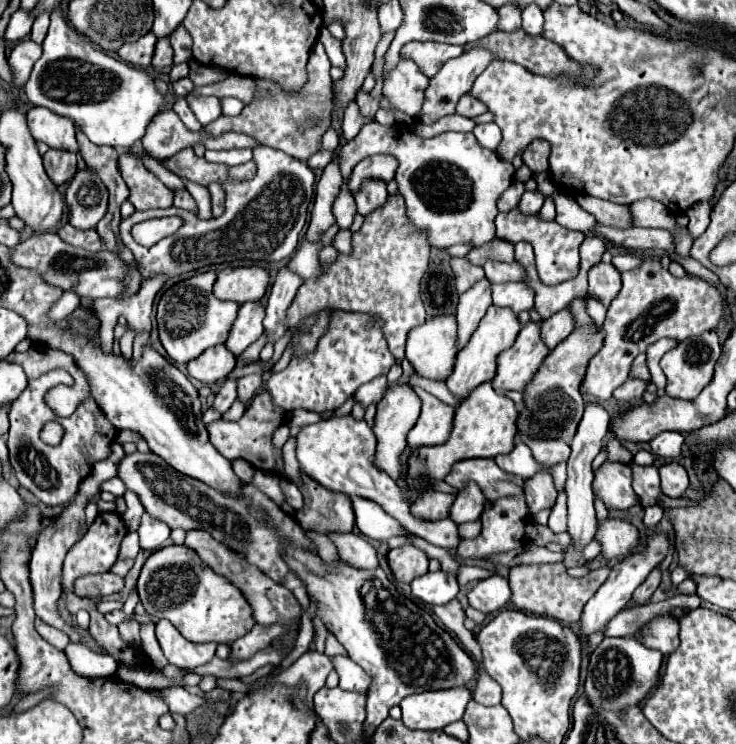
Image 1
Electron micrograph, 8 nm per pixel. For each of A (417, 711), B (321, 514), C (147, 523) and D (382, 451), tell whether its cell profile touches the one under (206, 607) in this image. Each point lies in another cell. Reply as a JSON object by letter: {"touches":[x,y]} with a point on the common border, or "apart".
{"A":"apart","B":"apart","C":{"touches":[159,548]},"D":"apart"}

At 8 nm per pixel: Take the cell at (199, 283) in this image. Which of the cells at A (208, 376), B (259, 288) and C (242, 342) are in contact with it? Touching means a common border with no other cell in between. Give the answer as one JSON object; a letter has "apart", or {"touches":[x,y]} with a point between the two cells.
{"A":{"touches":[205,350]},"B":{"touches":[220,298]},"C":{"touches":[231,324]}}

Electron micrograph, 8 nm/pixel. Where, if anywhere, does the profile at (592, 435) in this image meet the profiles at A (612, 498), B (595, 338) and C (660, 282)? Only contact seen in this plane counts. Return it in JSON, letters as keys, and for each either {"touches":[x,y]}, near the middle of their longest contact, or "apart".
{"A":{"touches":[591,485]},"B":{"touches":[579,421]},"C":{"touches":[595,401]}}

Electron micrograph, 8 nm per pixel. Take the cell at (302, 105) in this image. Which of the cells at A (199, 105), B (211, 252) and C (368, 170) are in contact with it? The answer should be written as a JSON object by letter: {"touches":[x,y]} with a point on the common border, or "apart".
{"A":{"touches":[211,121]},"B":{"touches":[282,151]},"C":"apart"}

